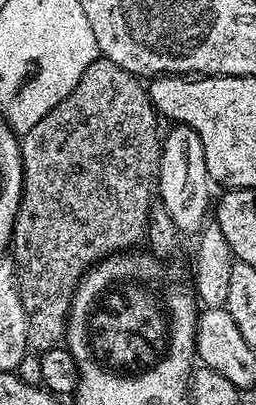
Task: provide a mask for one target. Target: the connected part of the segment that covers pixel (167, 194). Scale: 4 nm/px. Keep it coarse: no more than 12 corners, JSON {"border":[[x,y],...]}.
{"border":[[191,126],[165,131],[156,196],[183,235],[211,211],[204,144]]}

